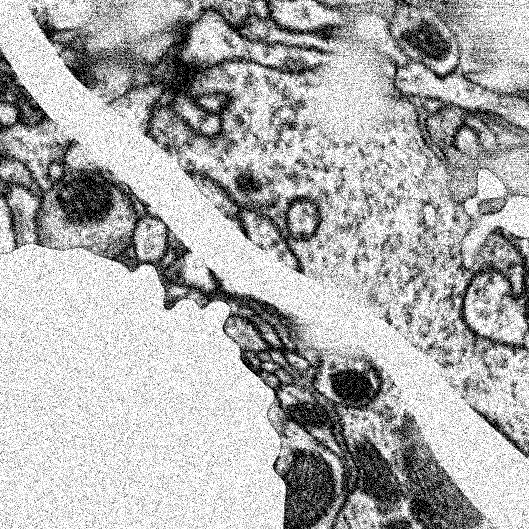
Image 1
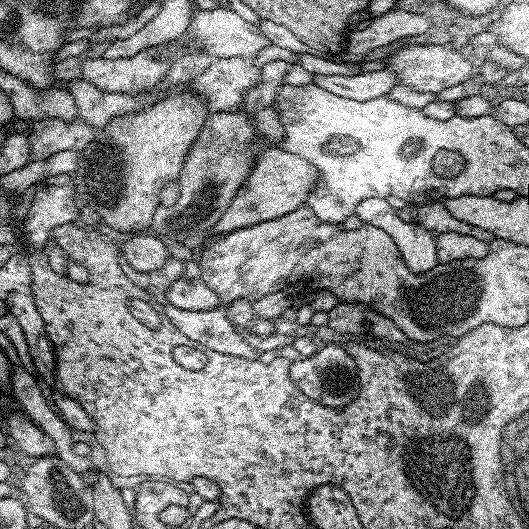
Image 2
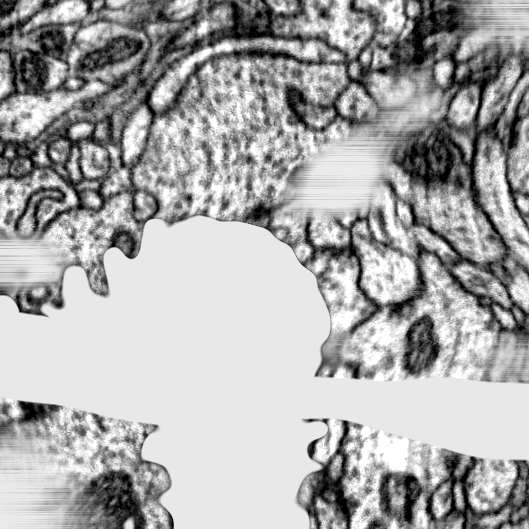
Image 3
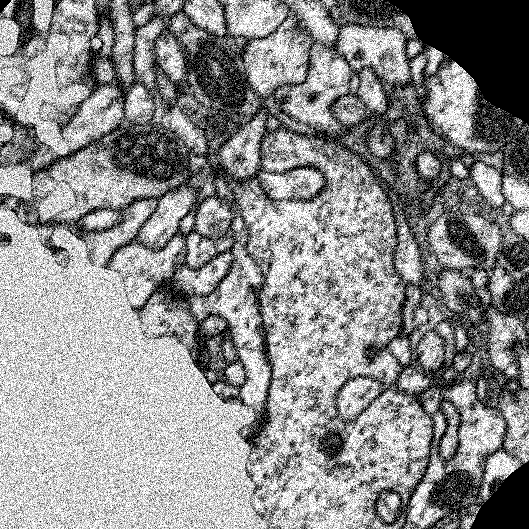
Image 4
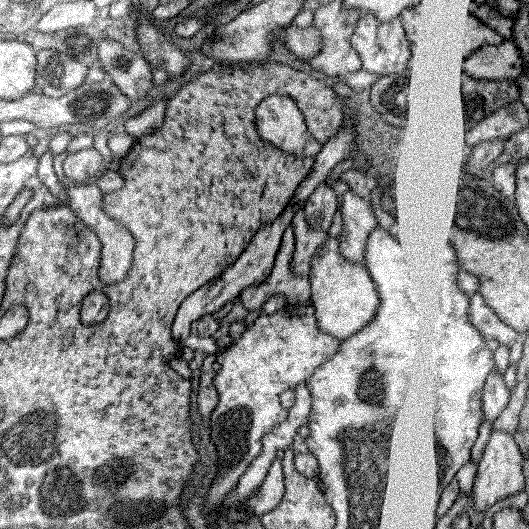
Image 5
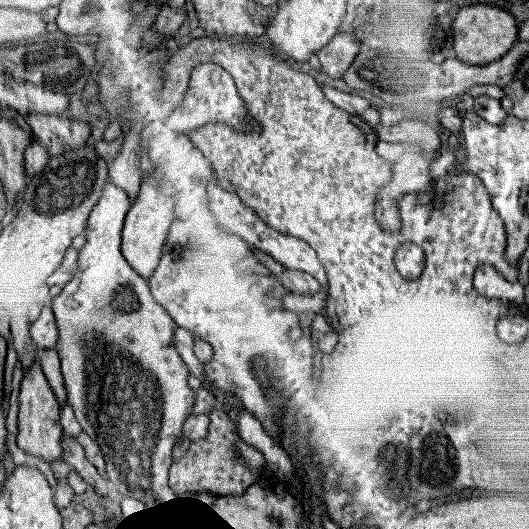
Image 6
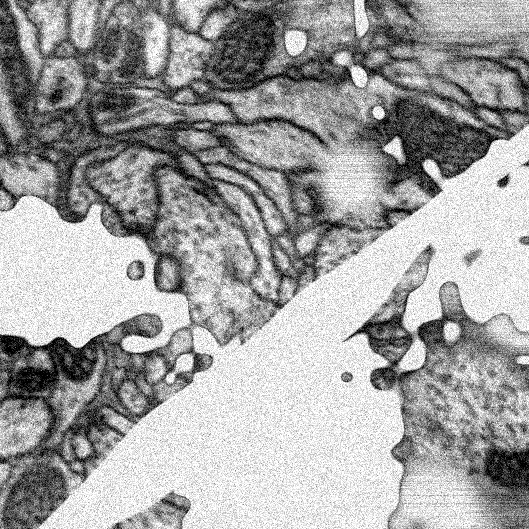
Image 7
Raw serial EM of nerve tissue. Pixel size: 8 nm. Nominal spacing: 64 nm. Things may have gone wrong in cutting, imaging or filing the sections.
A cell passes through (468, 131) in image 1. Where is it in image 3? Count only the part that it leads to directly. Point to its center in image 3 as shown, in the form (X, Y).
(73, 166)

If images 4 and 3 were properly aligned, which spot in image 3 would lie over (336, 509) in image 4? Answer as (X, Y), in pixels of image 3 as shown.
(83, 418)

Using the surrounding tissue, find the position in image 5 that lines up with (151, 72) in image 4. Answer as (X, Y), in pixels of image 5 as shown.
(514, 142)

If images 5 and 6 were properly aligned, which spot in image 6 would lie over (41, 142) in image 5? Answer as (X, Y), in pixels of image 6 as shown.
(458, 107)

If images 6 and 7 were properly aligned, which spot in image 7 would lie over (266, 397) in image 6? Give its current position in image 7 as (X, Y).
(452, 314)

